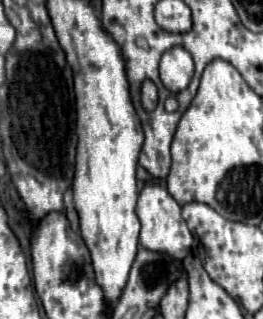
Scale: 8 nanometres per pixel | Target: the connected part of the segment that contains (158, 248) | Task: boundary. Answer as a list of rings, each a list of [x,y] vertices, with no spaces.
[[[146,184],[138,196],[138,206],[136,206],[136,214],[140,218],[142,230],[140,230],[140,244],[146,250],[152,252],[164,252],[170,254],[176,260],[184,260],[190,254],[192,248],[192,234],[180,214],[180,204],[168,194],[168,190],[160,184]]]

